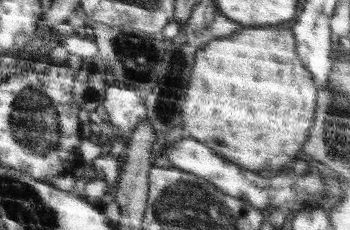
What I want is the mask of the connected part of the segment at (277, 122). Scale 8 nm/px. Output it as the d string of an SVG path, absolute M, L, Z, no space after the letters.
M246 27L202 48L196 54L182 103L182 127L186 135L210 144L214 152L222 152L226 160L234 160L234 164L242 164L244 168L264 170L288 164L306 142L316 110L316 84L294 52L294 40L288 28Z

